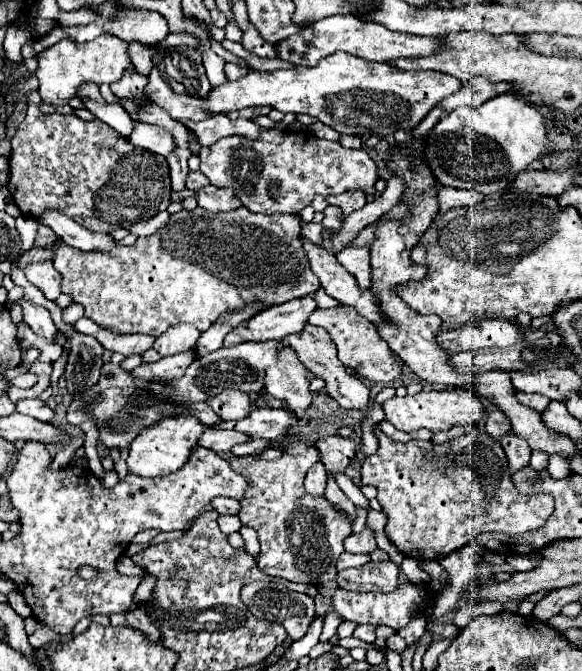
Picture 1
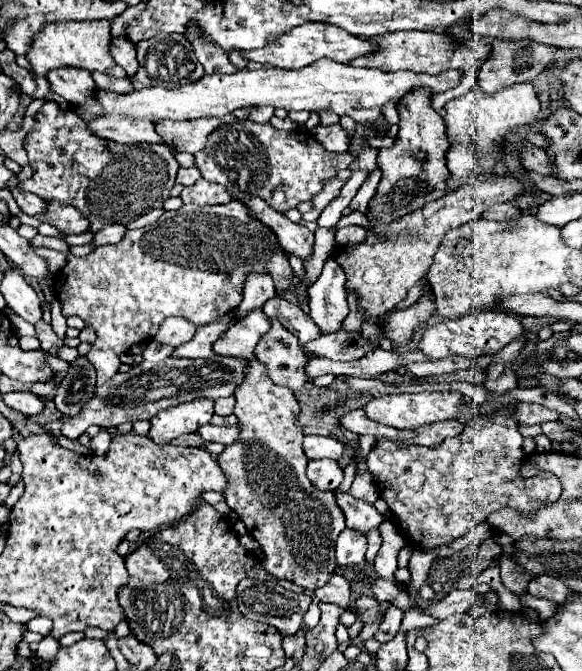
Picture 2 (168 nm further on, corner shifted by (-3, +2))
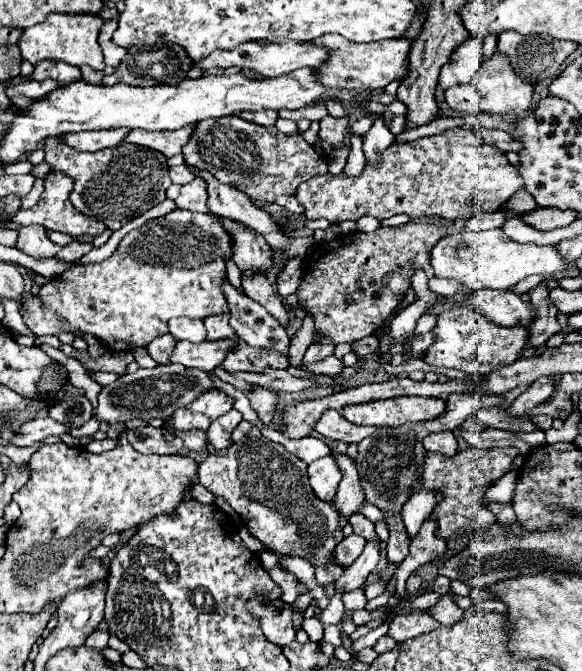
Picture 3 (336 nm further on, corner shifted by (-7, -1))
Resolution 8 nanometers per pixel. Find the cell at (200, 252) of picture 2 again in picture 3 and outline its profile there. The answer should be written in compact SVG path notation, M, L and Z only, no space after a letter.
M174 210L168 216L154 218L144 226L128 232L118 244L116 252L100 264L80 264L68 272L52 278L40 288L36 296L24 300L20 310L24 324L36 336L48 336L58 332L88 332L100 338L110 350L144 348L156 336L166 334L166 322L174 316L206 318L210 314L226 314L228 304L220 290L226 276L224 256L232 256L230 236L214 214L196 214L190 210Z

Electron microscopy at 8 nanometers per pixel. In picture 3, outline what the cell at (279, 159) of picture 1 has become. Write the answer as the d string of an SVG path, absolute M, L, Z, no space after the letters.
M238 116L198 122L182 154L188 166L208 170L222 184L230 184L248 194L254 206L272 204L278 196L294 194L302 182L328 172L326 158L318 156L300 134L282 134L276 126L264 128Z

